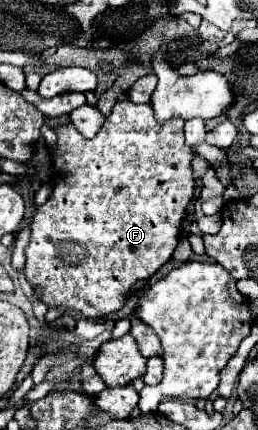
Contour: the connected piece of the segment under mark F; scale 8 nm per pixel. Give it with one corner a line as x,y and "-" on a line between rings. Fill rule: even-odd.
128,99
118,101
112,107
112,113
108,115
104,127
98,131
96,137
92,139
84,139
76,127
72,127
72,123
68,125
56,125
56,137
58,143
48,147
48,151
52,153
54,159
54,187
52,187
52,195
48,197
48,201
44,205
40,205
32,217
32,237
30,243
26,247
26,279
30,281
32,287
42,287
42,301
48,307
66,307
66,309
76,309
82,317
86,319
102,319
108,313
114,313
118,309
124,307
126,297
130,295
132,287
140,281
150,279
170,257
172,251
178,245
178,235
180,235
180,223
186,215
186,209
194,197
194,175
192,175
192,151
184,145
184,121
182,119
172,119
168,123
158,123
154,117
154,111
150,105
136,105

